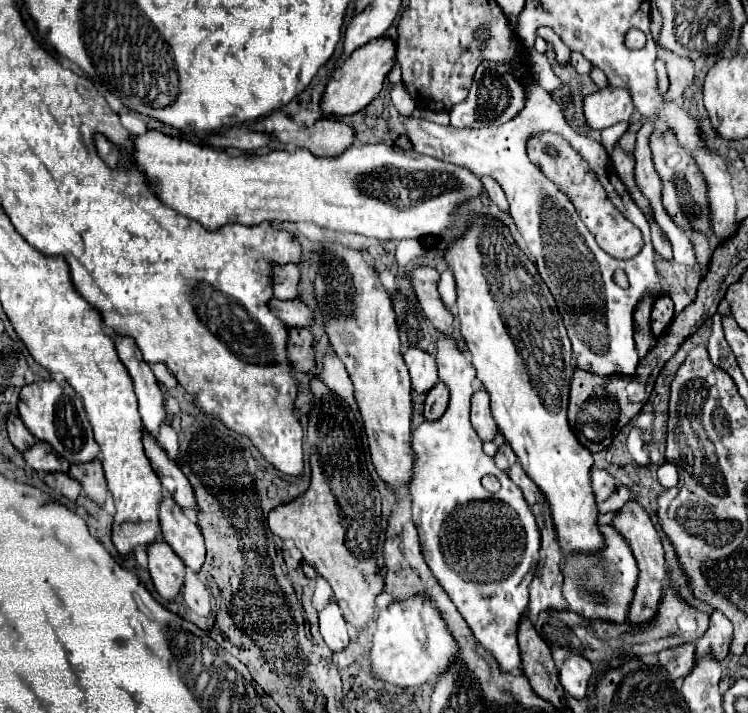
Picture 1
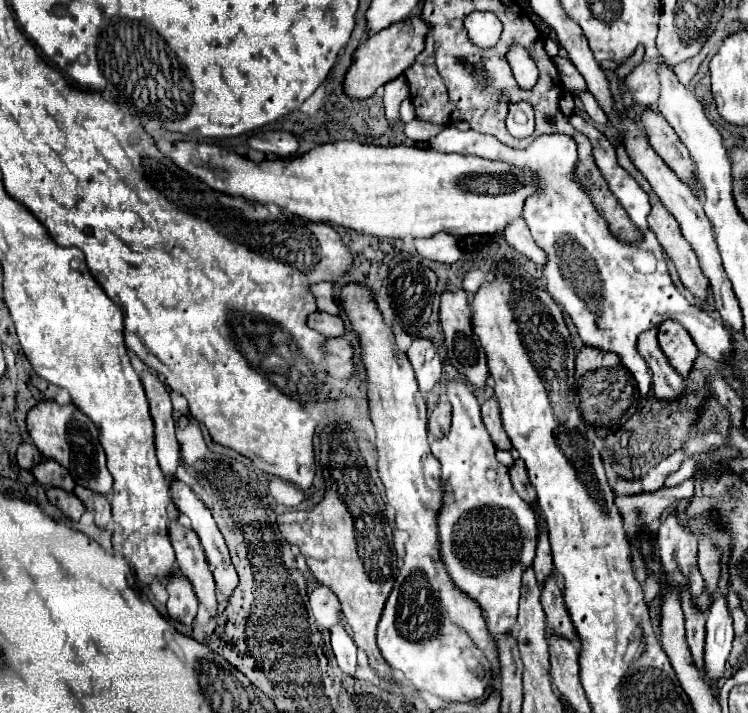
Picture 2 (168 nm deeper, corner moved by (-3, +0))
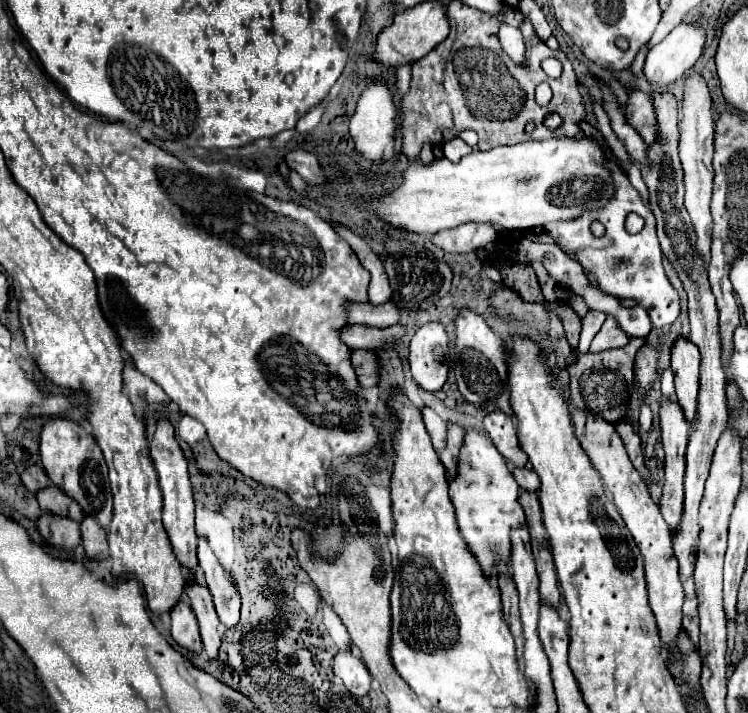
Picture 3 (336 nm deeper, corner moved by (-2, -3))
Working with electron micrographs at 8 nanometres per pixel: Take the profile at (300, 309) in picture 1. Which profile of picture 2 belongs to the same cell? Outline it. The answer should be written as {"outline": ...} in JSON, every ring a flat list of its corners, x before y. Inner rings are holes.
{"outline":[[312,312,312,316,308,316,308,326,318,330,326,338,344,334,344,324,342,324,340,316,332,316,326,312]]}

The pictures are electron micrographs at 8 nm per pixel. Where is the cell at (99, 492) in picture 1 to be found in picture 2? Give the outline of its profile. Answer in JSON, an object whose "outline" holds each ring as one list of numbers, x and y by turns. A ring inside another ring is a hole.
{"outline":[[76,484,74,494,84,502,86,510,90,510,94,514,94,520,100,528,108,528,110,526,110,502,106,496,100,496,98,492,88,492,88,488]]}

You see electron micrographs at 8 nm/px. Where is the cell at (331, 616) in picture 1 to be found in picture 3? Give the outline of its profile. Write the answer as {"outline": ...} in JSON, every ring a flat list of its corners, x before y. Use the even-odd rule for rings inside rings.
{"outline":[[337,653,333,659,333,673,343,681,349,693,365,697,371,689,371,675,363,661,353,653]]}

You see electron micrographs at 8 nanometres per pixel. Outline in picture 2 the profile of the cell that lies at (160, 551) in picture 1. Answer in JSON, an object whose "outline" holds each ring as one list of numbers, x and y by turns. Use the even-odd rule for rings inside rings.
{"outline":[[174,572,166,580,166,590,170,594,168,604,166,604,168,616,172,620,180,620,184,624,192,624,192,620,196,616,198,600,196,600,196,594,192,592,192,584,188,584,188,578]]}

